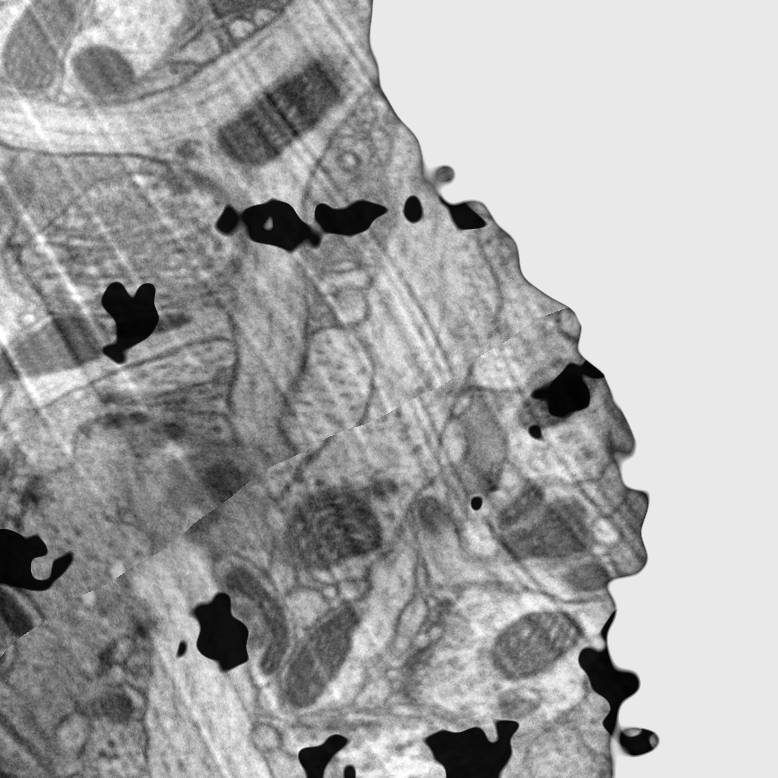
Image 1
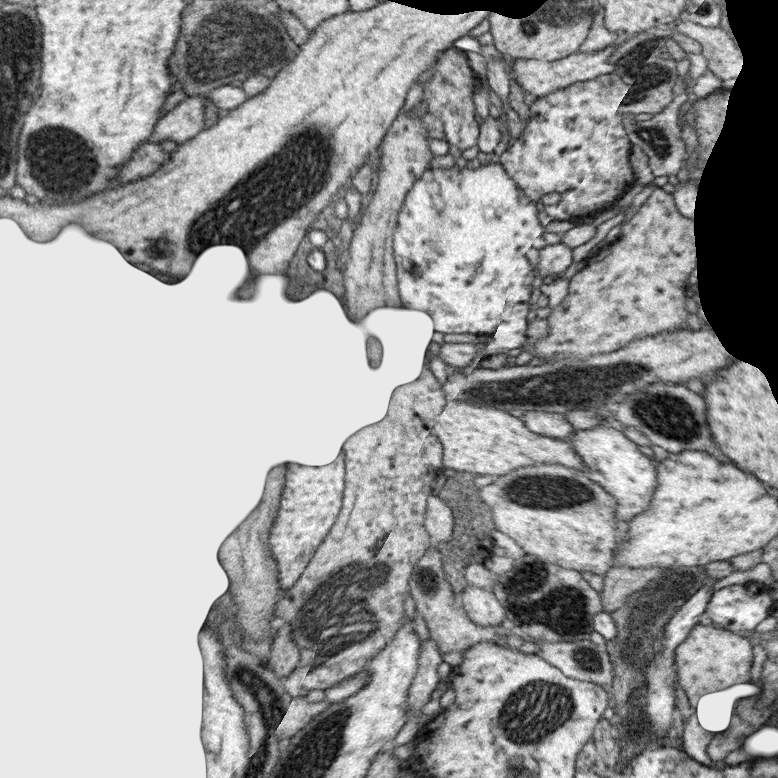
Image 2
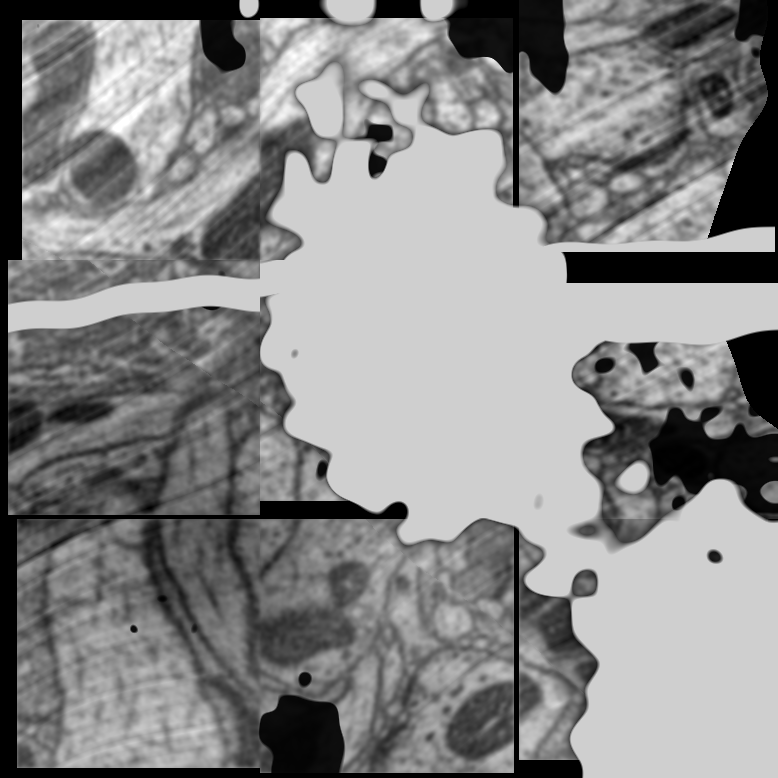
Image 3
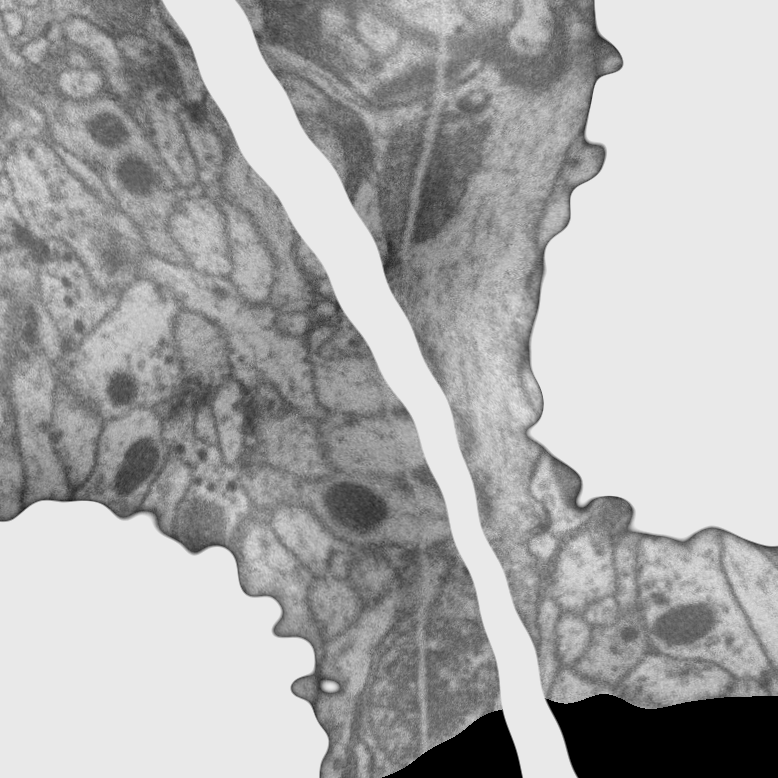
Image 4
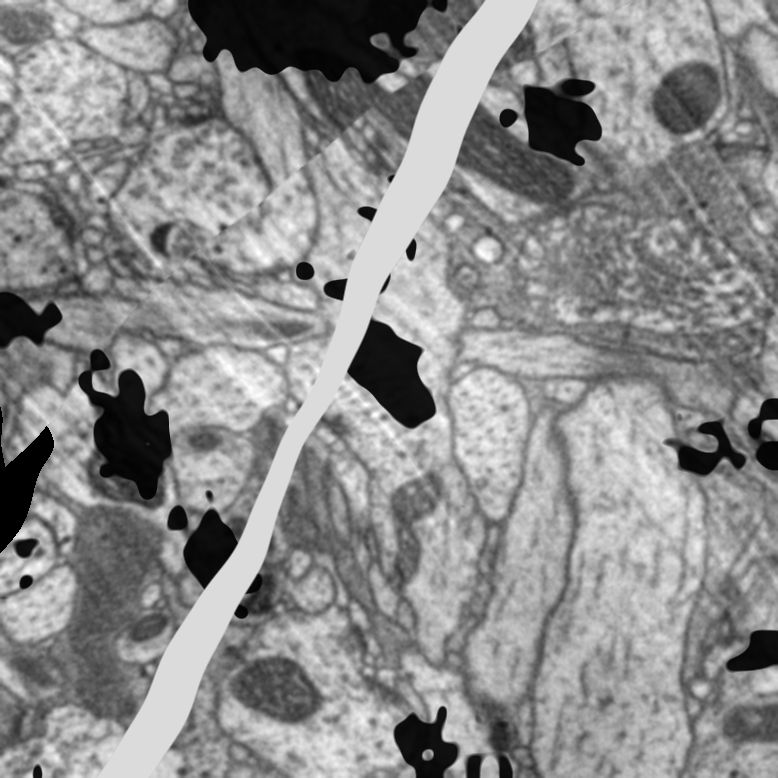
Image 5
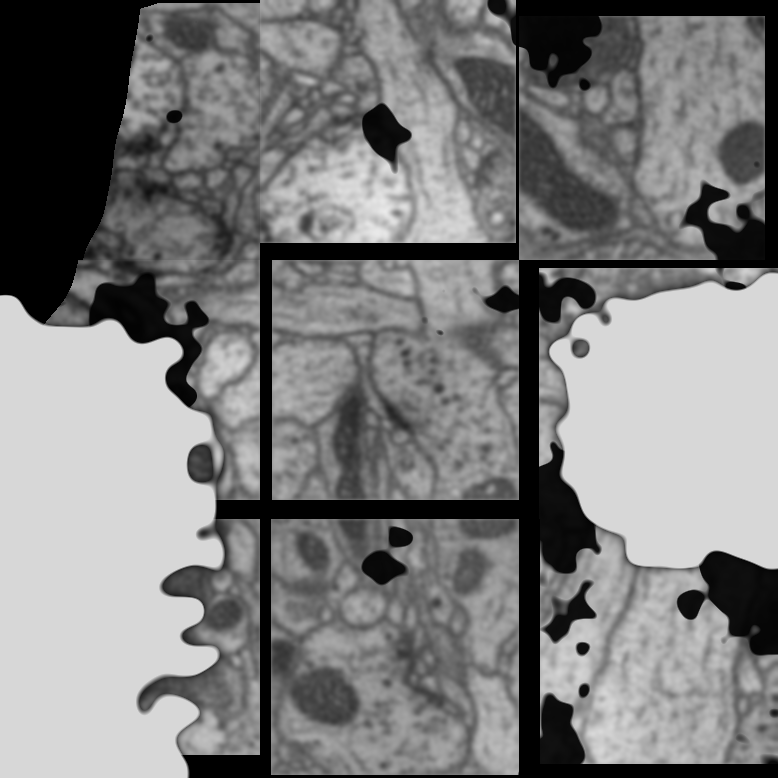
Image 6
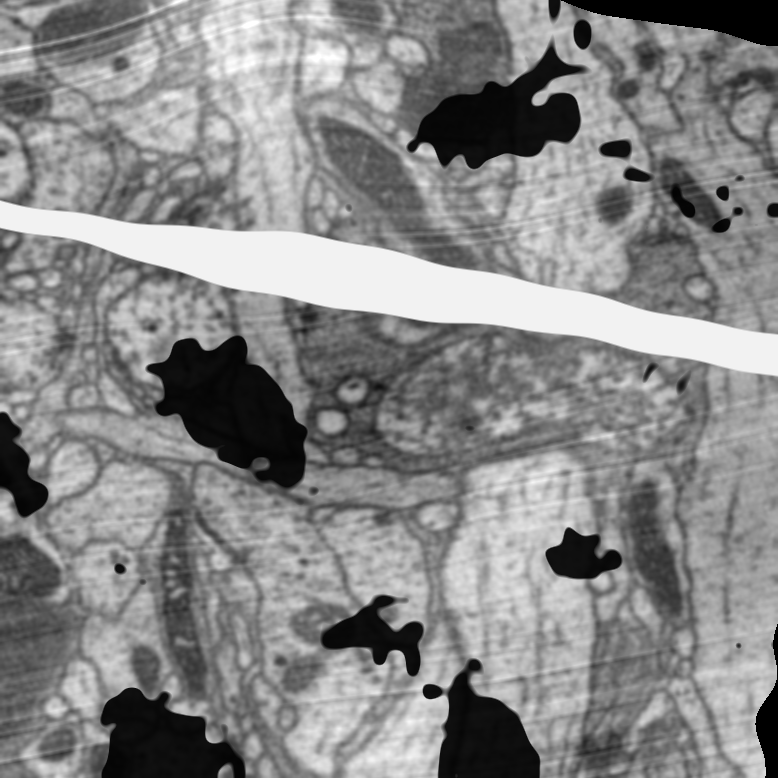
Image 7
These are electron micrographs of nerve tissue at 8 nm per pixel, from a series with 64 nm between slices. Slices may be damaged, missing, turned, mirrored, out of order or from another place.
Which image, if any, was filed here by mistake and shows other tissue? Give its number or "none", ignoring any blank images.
4

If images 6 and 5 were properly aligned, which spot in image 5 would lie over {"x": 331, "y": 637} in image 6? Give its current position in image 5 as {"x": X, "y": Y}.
{"x": 285, "y": 630}

